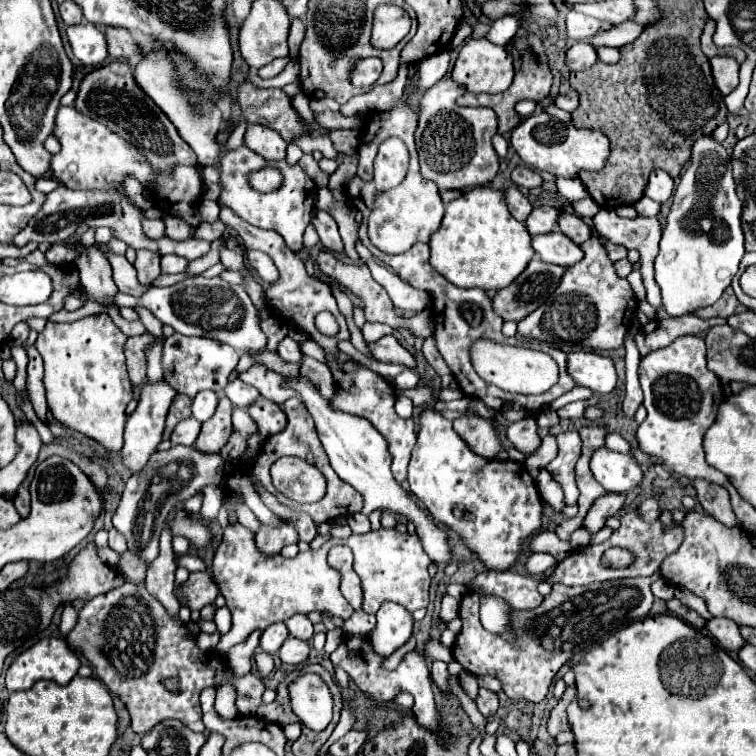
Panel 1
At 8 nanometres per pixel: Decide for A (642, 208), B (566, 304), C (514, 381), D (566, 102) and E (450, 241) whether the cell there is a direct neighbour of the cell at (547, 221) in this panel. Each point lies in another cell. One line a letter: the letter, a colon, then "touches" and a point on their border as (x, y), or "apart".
A: apart
B: apart
C: apart
D: apart
E: touches (527, 229)

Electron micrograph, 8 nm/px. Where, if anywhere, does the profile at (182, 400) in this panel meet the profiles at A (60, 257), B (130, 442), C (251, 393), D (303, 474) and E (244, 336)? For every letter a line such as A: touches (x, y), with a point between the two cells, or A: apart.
A: apart
B: touches (166, 415)
C: apart
D: apart
E: apart

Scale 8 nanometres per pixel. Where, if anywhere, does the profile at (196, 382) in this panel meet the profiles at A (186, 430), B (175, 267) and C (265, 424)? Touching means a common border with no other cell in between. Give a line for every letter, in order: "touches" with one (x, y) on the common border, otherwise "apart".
A: apart
B: apart
C: apart

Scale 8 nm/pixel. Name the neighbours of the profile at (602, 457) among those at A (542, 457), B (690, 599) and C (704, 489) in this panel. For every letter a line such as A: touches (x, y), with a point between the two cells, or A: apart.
A: apart
B: apart
C: apart

